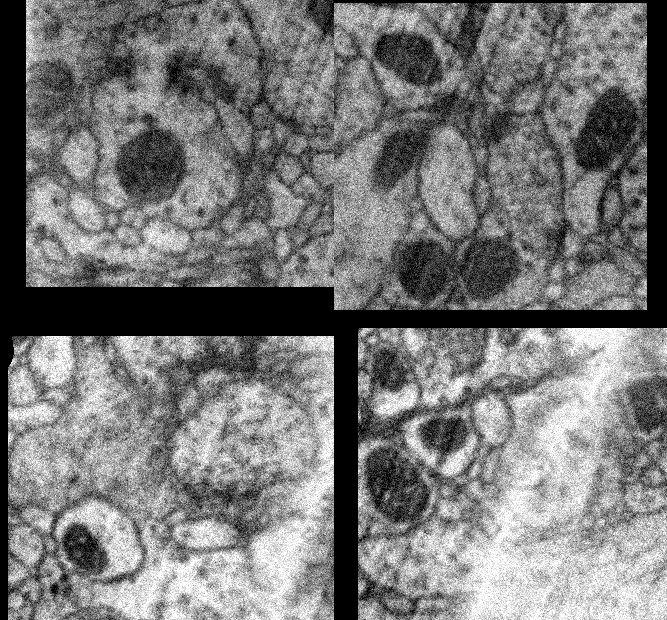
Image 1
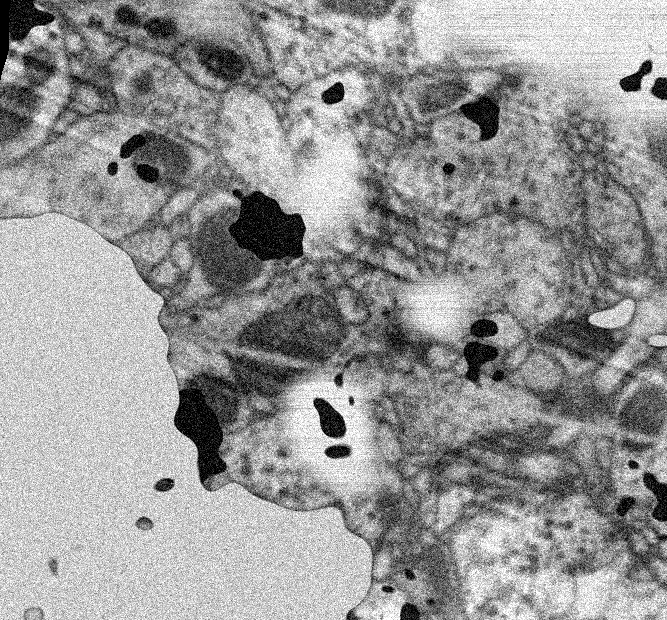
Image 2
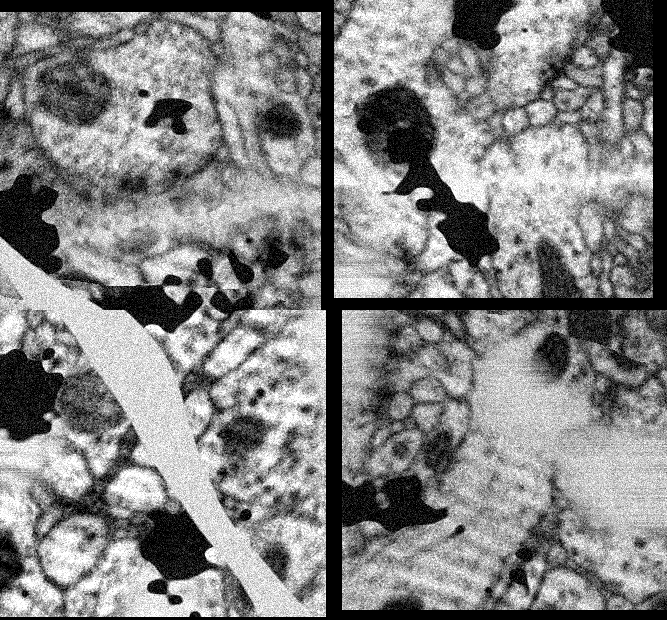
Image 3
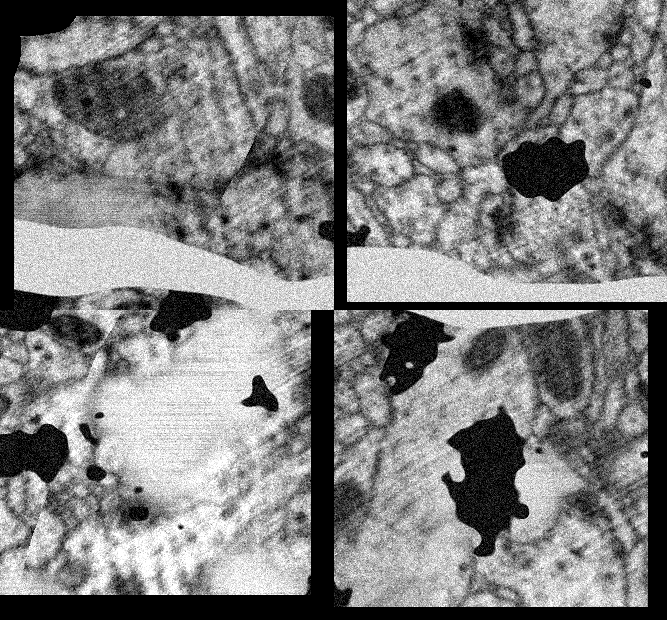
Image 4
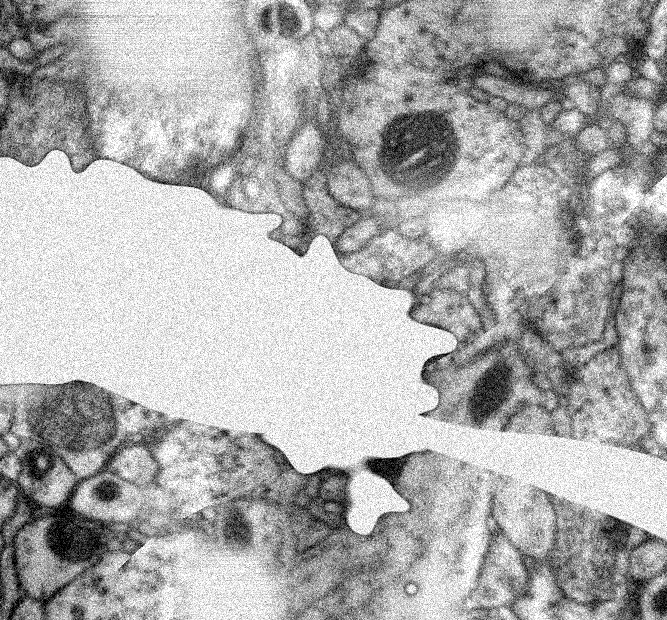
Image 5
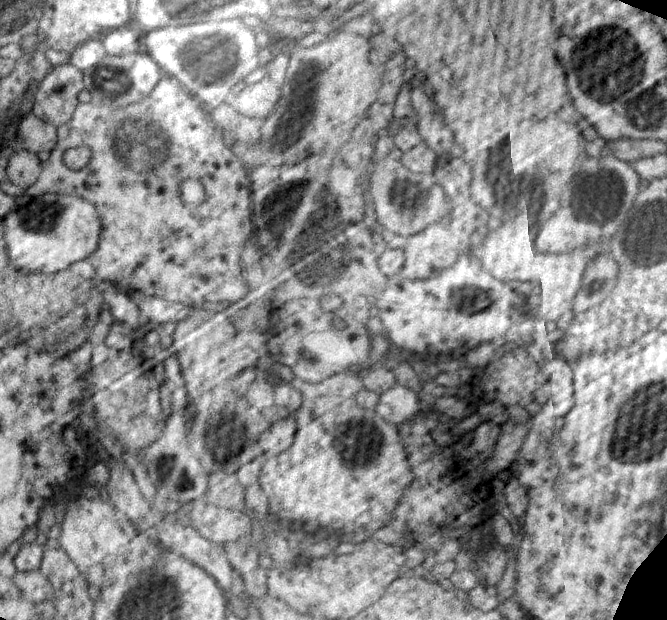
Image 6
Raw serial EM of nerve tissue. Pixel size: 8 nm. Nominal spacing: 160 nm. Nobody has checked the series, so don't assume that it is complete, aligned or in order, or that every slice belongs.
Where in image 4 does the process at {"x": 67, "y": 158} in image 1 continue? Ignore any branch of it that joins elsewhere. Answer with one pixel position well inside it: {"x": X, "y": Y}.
{"x": 385, "y": 165}

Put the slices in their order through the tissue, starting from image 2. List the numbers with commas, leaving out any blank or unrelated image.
2, 6, 1, 5, 3, 4

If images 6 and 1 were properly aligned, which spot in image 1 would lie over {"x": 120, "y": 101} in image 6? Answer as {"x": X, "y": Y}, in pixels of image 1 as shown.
{"x": 405, "y": 344}

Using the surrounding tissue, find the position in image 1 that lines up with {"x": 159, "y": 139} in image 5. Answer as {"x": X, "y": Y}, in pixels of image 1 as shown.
{"x": 215, "y": 464}

